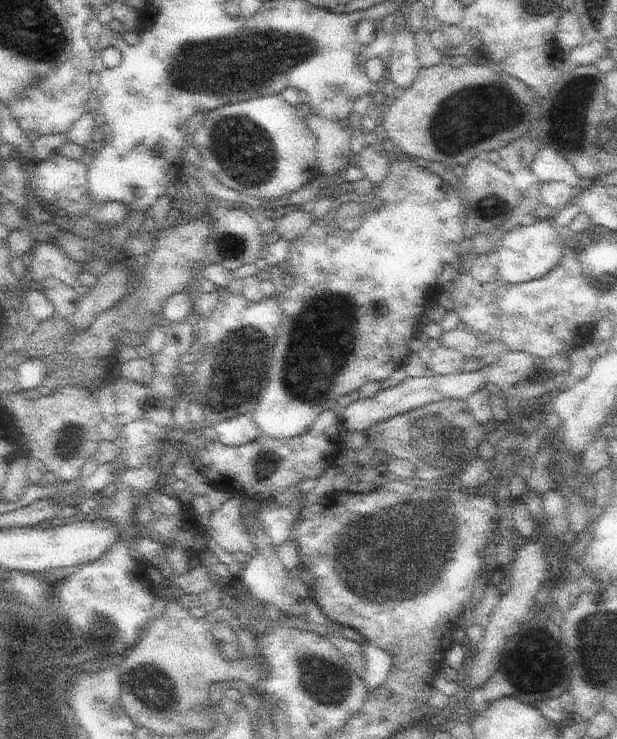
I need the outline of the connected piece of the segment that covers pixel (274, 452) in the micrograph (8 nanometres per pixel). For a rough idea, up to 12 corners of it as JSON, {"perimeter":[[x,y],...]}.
{"perimeter":[[325,410],[295,438],[243,446],[203,426],[167,444],[159,470],[187,454],[215,490],[269,502],[347,452]]}

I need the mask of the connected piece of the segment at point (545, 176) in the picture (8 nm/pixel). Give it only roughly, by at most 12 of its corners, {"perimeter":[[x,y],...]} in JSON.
{"perimeter":[[539,148],[529,170],[541,182],[565,182],[579,192],[595,184],[551,148]]}

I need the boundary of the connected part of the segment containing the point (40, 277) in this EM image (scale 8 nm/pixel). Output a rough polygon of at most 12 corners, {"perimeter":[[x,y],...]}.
{"perimeter":[[33,238],[27,270],[35,284],[45,278],[73,282],[87,268],[55,244]]}

